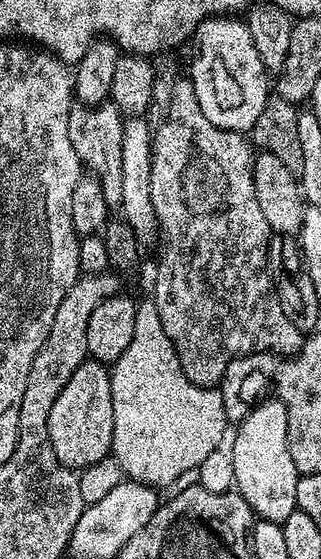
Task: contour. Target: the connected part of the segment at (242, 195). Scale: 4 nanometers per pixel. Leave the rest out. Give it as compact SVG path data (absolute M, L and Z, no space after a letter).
M185 76L173 83L173 95L163 114L165 119L152 131L151 204L159 227L161 259L151 299L186 375L196 385L216 387L231 360L248 354L296 354L301 349L303 332L287 320L269 275L271 231L255 197L255 154L250 139L244 133L211 124L203 116L199 100L195 100L193 83Z

